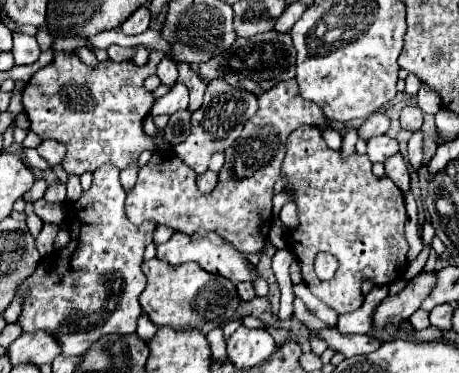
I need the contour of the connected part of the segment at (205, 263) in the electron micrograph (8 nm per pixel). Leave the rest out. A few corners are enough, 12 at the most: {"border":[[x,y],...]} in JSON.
{"border":[[199,230],[157,246],[167,264],[197,262],[235,282],[257,278],[245,254]]}

